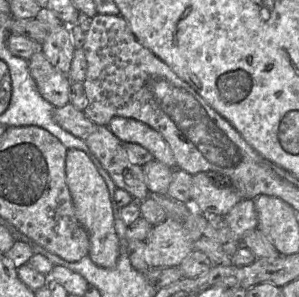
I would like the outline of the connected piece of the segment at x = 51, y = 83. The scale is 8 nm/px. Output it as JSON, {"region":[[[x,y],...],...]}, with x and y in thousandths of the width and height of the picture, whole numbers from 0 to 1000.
{"region":[[[130,165],[97,199],[97,239],[140,327],[181,360],[207,360],[234,343],[227,249],[181,226],[144,172]]]}

